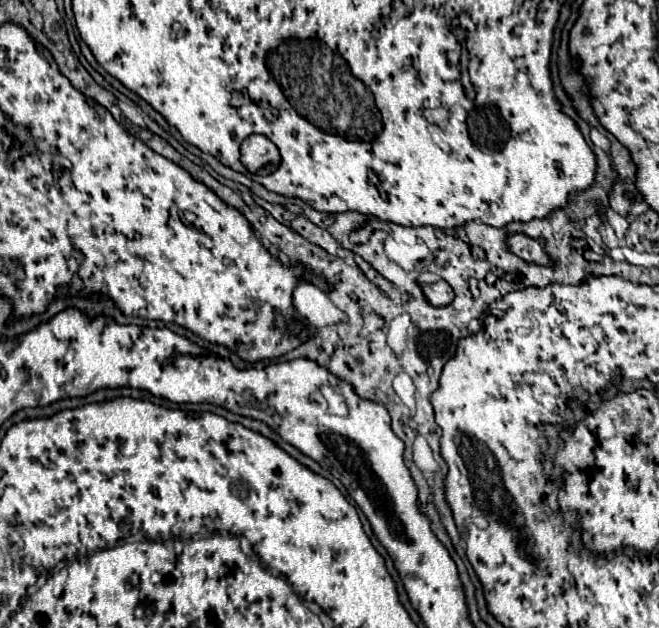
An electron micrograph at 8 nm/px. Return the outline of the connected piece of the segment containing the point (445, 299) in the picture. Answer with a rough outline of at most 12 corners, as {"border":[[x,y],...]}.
{"border":[[444,280],[422,284],[434,306],[448,306],[454,290]]}

